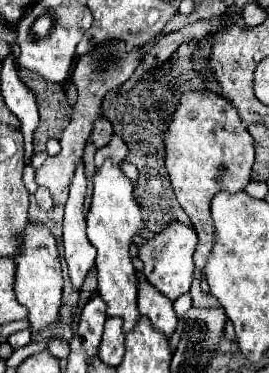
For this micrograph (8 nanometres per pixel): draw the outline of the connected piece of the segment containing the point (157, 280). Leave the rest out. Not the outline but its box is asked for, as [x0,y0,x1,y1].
[138,222,196,302]

